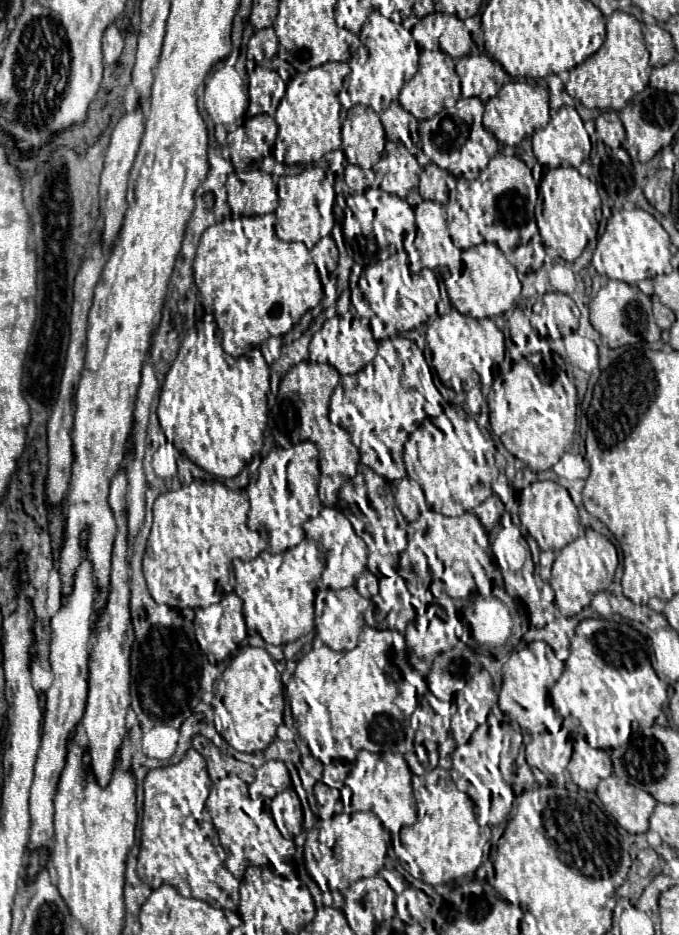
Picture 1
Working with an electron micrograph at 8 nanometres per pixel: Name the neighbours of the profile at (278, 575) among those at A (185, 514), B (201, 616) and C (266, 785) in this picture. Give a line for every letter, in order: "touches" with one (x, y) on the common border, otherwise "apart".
A: touches (244, 560)
B: touches (241, 601)
C: apart

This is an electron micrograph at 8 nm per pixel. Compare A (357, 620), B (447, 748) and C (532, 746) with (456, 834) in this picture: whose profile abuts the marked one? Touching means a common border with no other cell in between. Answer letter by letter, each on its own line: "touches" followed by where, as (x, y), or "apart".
A: apart
B: touches (444, 768)
C: apart

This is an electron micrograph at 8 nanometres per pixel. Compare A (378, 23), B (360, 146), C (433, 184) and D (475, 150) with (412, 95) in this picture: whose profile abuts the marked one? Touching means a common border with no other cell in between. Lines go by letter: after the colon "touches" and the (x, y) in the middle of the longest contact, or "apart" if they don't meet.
A: touches (406, 81)
B: apart
C: apart
D: touches (444, 109)

